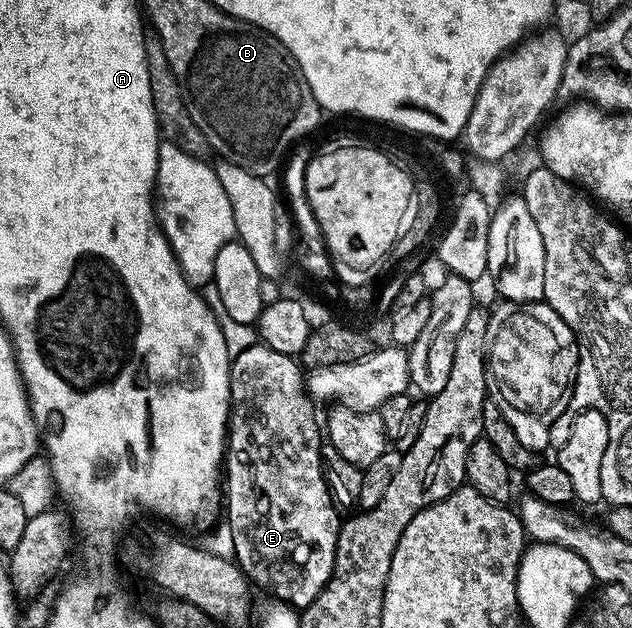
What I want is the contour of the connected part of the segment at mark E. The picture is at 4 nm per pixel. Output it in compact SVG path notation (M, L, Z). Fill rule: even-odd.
M256 342L249 349L243 350L238 356L232 357L229 365L229 435L227 437L227 451L223 461L223 504L227 509L227 523L231 528L234 538L234 557L246 576L258 589L269 592L272 599L282 600L285 604L298 610L304 610L319 598L319 594L327 586L327 582L333 573L335 566L335 554L337 553L337 539L343 523L339 515L339 509L333 503L333 495L329 487L325 485L325 469L321 467L321 446L323 432L317 429L317 416L313 413L314 401L307 395L307 380L303 375L303 368L294 357L287 354L279 354L279 350L271 350L265 344Z

